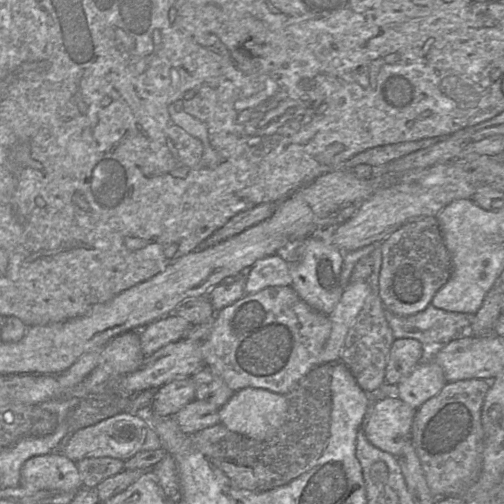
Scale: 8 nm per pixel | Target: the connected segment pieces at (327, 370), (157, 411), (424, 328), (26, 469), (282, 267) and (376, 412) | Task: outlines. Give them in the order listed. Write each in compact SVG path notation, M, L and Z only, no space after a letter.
M333 365L315 366L285 395L288 401L286 418L269 438L255 440L218 423L192 434L194 447L240 489L264 492L296 479L316 465L330 435Z
M191 377L175 379L155 389L149 408L155 415L174 416L194 397L195 385Z
M430 305L410 316L398 316L385 310L395 339L415 339L430 353L444 344L465 337L475 314L448 312Z
M51 452L23 464L20 486L31 490L75 491L83 483L75 462L59 452Z
M278 254L260 259L245 278L245 295L272 286L291 286L290 263Z
M398 397L377 398L372 405L372 413L365 426L368 441L382 451L399 456L407 442L411 442L412 424L417 409Z

